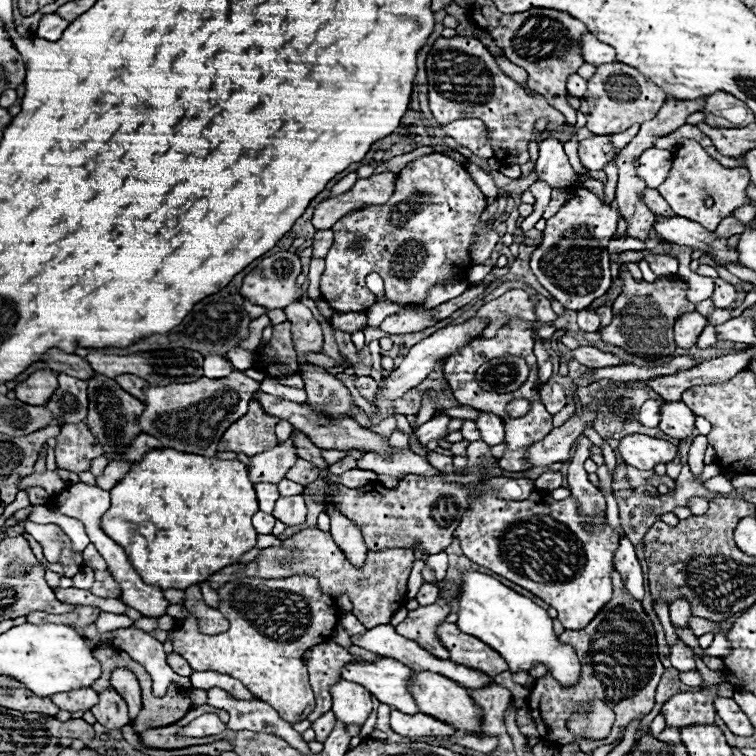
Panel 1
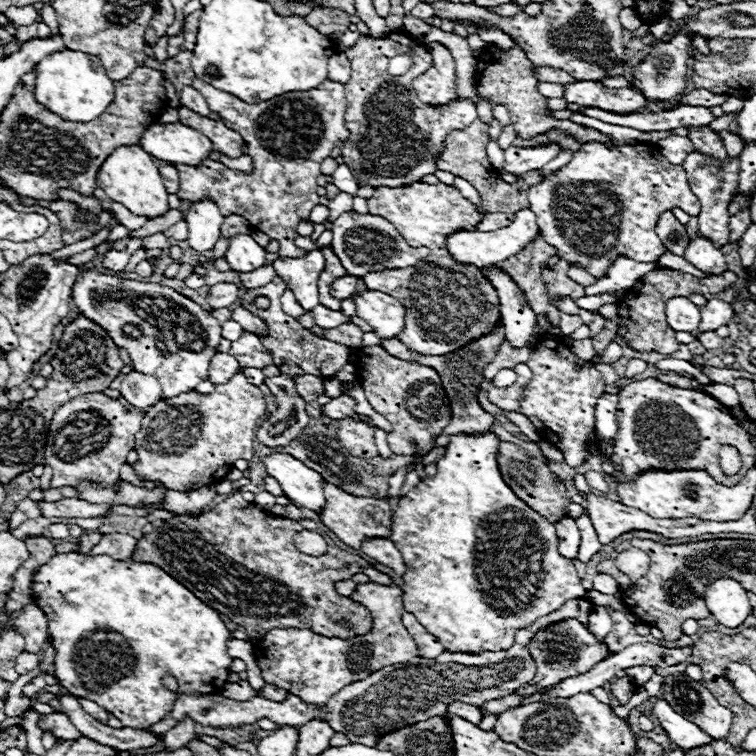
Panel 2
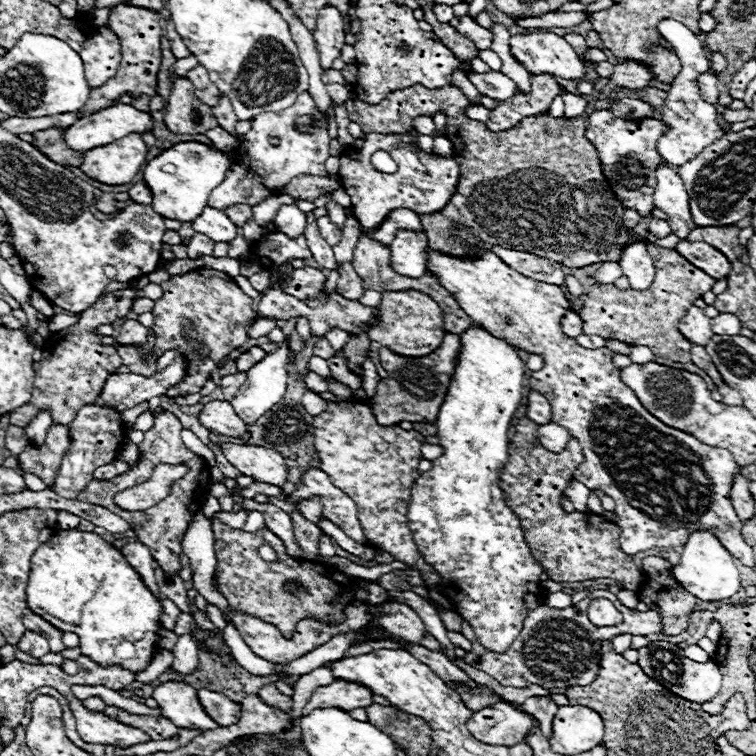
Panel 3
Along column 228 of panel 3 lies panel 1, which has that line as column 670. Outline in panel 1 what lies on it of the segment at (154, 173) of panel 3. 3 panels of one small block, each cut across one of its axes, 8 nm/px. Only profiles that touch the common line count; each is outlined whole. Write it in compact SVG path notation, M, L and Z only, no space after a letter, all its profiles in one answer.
M648 148L636 160L636 172L640 174L640 178L646 180L648 188L658 188L668 176L670 166L672 166L672 152L660 148Z

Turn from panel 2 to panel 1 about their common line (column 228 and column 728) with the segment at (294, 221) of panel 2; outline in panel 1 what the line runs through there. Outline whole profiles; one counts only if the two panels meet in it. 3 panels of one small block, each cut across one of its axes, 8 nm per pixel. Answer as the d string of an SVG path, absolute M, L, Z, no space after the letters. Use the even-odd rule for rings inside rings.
M716 92L716 94L708 96L704 102L704 108L700 112L706 116L708 114L722 116L732 124L732 128L748 126L754 122L752 110L748 110L748 106L744 106L744 102L740 102L738 98L732 98L730 94L724 94L724 92ZM685 140L678 146L678 150L674 150L672 170L670 170L668 178L664 180L664 184L660 184L658 192L672 206L672 210L678 216L698 222L708 230L716 230L716 226L720 224L722 218L730 216L736 208L750 202L744 192L748 184L750 184L750 174L745 167L724 168L698 142ZM708 196L714 198L712 208L704 206L704 200Z

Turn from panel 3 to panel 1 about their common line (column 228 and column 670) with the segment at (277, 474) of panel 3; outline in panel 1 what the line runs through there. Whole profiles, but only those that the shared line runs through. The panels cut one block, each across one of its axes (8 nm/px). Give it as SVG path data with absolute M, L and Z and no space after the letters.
M632 434L622 438L618 450L628 466L640 470L652 470L656 464L668 464L678 454L678 448L674 444L644 434Z

